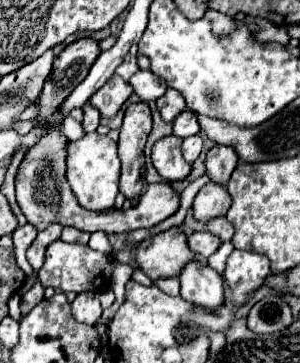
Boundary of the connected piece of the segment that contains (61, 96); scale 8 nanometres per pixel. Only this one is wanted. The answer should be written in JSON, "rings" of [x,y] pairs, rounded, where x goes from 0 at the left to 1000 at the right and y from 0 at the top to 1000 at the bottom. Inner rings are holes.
{"rings":[[[263,105],[183,160],[177,198],[150,226],[137,275],[123,275],[137,287],[137,314],[117,325],[117,342],[143,336],[177,303],[190,303],[190,287],[203,287],[270,220],[283,220],[297,182],[310,182],[330,149],[337,132],[323,110]]]}

